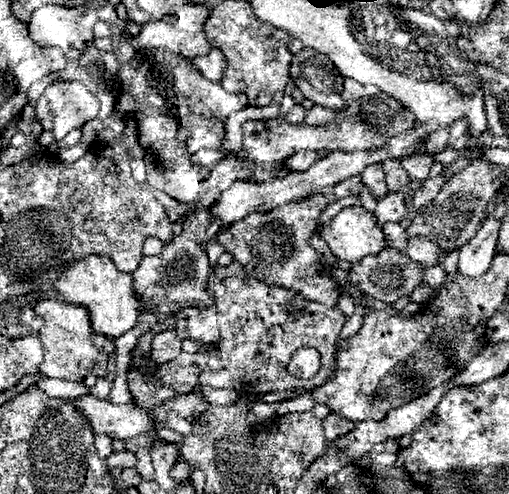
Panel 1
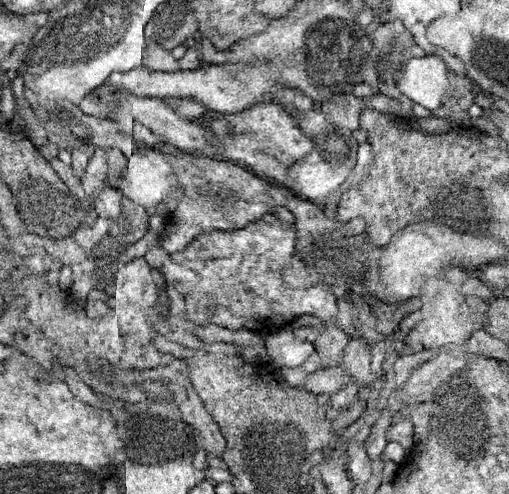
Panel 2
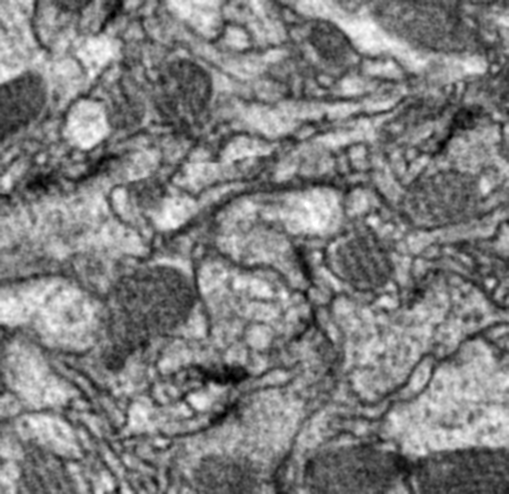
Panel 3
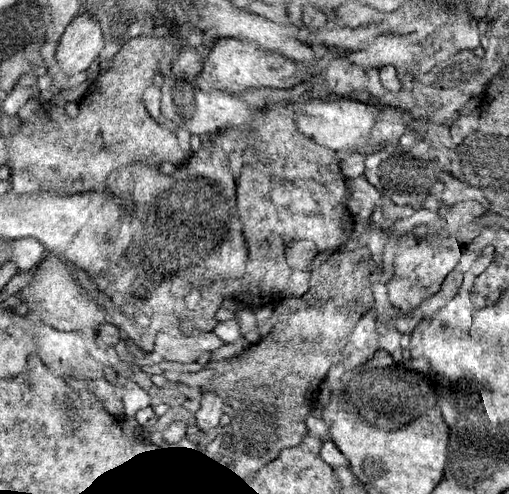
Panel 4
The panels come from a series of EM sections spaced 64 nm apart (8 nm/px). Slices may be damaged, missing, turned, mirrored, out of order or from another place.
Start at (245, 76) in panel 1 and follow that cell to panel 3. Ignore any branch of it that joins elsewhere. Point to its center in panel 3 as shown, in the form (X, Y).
(248, 7)

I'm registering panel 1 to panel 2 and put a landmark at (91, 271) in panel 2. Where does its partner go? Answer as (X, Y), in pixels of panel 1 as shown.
(411, 279)

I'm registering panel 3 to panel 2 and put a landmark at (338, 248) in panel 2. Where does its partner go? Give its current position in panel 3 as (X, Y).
(153, 292)

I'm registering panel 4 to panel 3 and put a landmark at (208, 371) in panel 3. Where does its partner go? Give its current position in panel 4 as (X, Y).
(242, 303)

